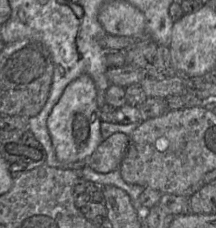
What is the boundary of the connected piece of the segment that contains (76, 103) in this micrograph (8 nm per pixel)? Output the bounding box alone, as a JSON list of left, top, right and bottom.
[47,74,103,164]

